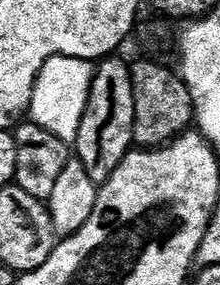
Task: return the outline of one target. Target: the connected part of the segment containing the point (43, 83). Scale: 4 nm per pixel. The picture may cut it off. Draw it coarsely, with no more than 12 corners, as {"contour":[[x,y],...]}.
{"contour":[[58,54],[34,84],[31,122],[73,144],[95,72]]}

